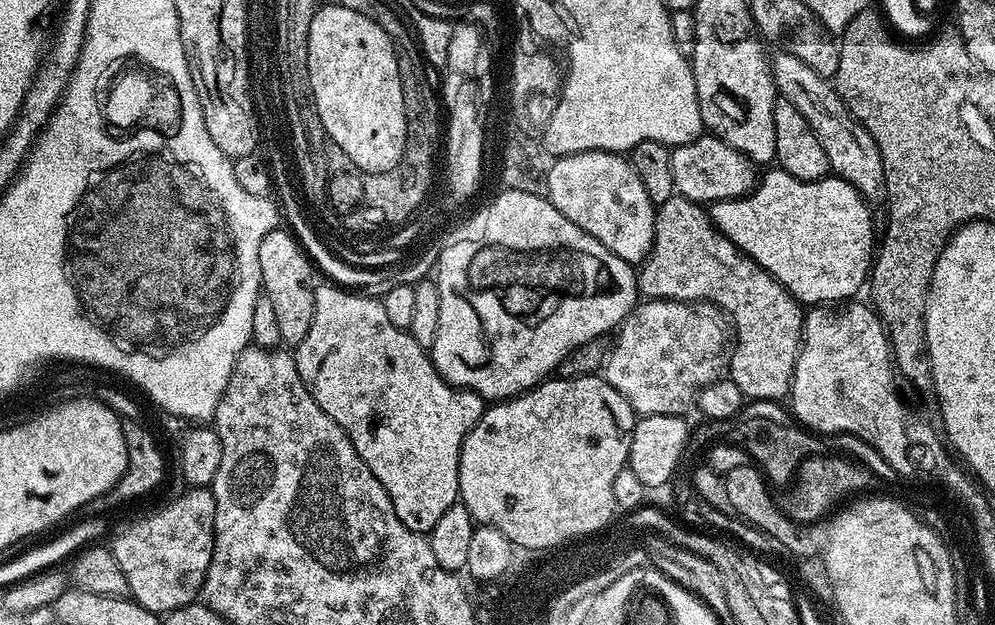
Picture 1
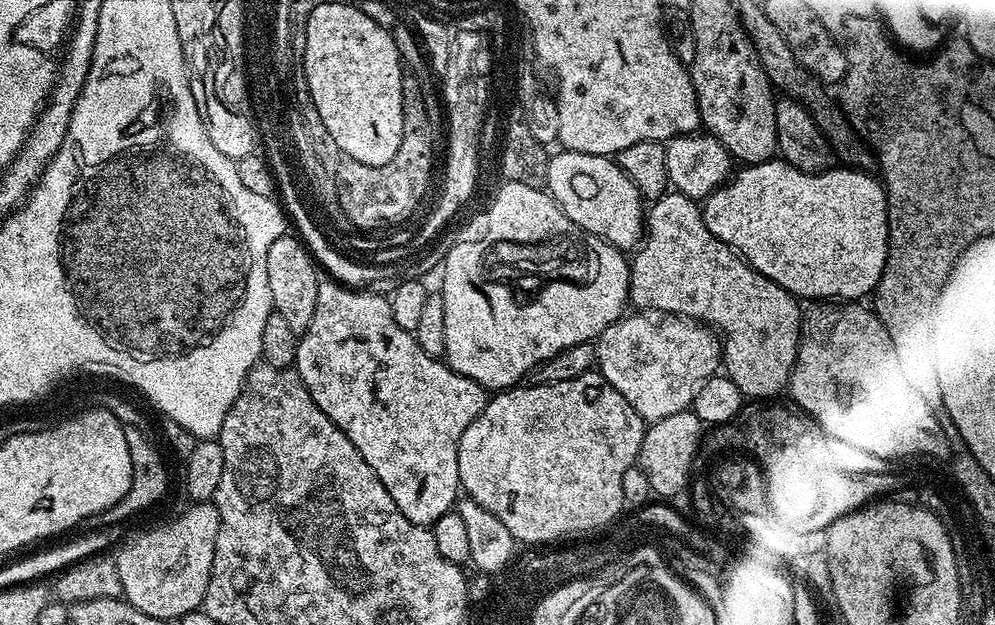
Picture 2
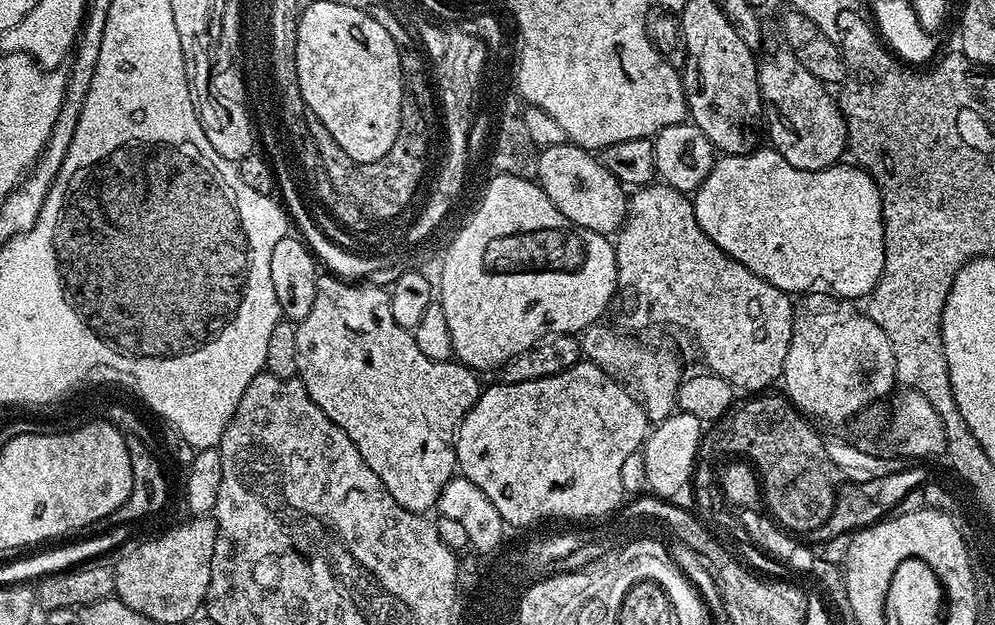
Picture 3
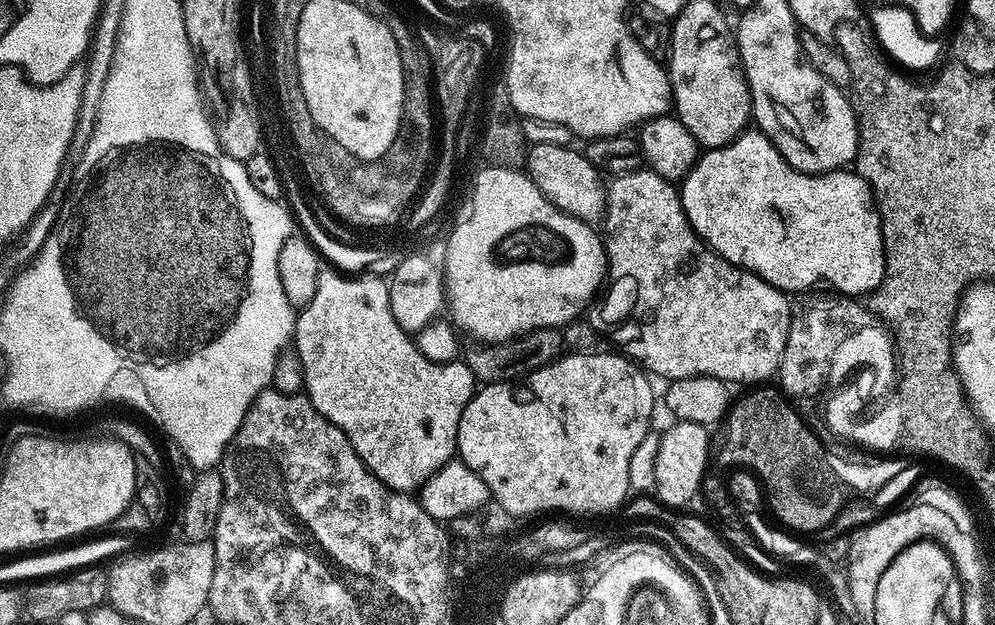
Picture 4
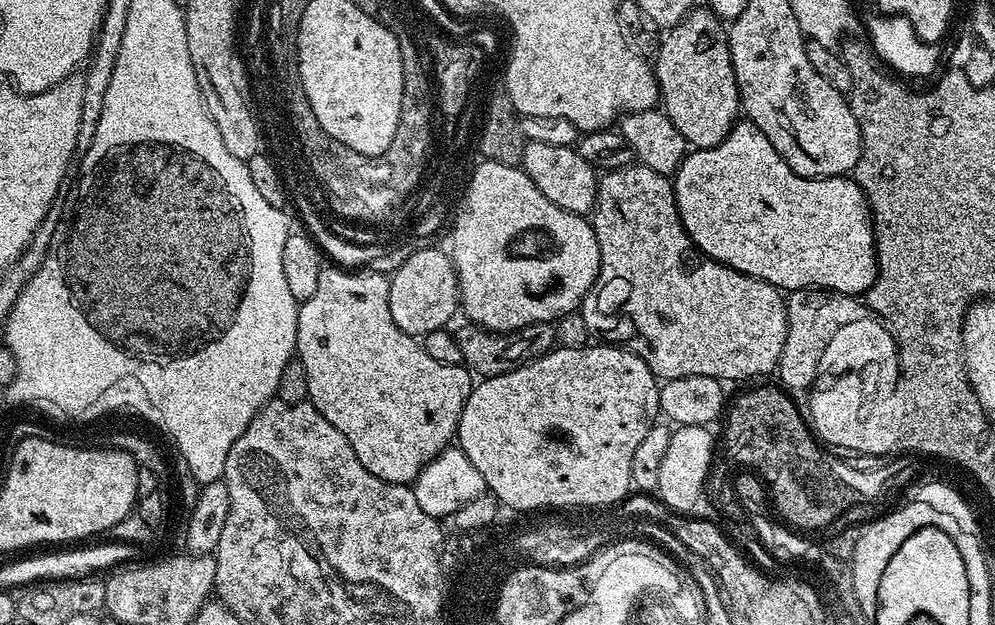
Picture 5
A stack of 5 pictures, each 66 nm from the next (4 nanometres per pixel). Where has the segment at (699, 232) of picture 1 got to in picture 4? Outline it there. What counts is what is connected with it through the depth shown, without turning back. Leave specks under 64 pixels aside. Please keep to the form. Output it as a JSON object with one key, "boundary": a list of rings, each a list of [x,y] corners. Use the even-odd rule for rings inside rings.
{"boundary":[[[641,170],[631,172],[625,176],[615,177],[611,183],[606,188],[606,207],[602,217],[602,225],[604,224],[604,228],[602,227],[604,253],[608,256],[608,281],[606,291],[603,293],[603,296],[605,295],[604,304],[597,303],[591,309],[591,312],[593,311],[592,316],[590,315],[592,327],[596,329],[601,337],[609,336],[614,343],[621,344],[625,348],[621,349],[641,369],[647,370],[653,377],[665,376],[665,381],[668,382],[690,378],[691,376],[713,376],[724,381],[729,386],[735,386],[735,384],[760,386],[771,381],[768,379],[771,376],[773,379],[780,371],[780,359],[786,350],[786,338],[790,330],[793,310],[793,305],[788,304],[789,297],[781,292],[779,288],[766,283],[762,277],[756,276],[753,272],[747,272],[745,268],[739,268],[730,262],[726,262],[726,258],[722,258],[713,248],[708,247],[700,239],[699,234],[690,226],[690,222],[686,218],[686,210],[682,210],[680,189],[673,181],[662,178],[657,172]]]}

